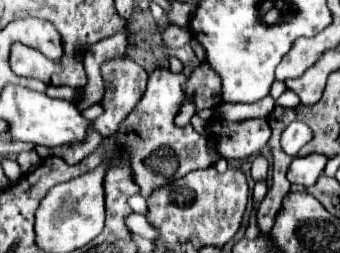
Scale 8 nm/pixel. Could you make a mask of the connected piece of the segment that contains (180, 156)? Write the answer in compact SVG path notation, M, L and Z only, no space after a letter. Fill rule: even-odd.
M156 69L150 73L144 97L138 101L132 115L120 125L116 135L118 143L128 151L132 173L142 189L144 197L150 197L156 189L184 177L190 171L213 166L210 155L206 153L206 139L194 131L192 125L178 127L174 123L180 103L184 101L182 83L186 77L182 73L172 73L168 69Z

